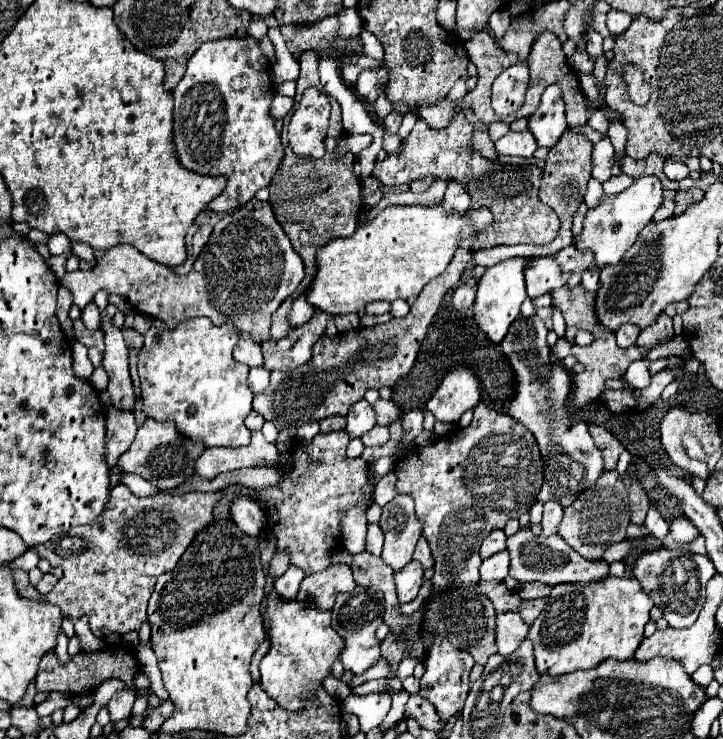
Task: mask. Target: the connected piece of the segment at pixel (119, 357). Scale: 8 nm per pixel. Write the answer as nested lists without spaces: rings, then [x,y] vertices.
[[[101,326],[105,332],[105,352],[103,352],[103,368],[109,374],[107,392],[115,408],[131,410],[135,402],[133,384],[129,378],[129,360],[127,346],[121,336],[121,330],[115,326]]]

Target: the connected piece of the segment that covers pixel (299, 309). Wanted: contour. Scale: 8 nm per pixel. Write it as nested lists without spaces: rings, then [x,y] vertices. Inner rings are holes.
[[[307,294],[299,296],[295,302],[293,302],[293,308],[289,312],[289,320],[291,320],[291,326],[301,326],[303,322],[307,322],[307,318],[311,318],[315,312],[315,308],[311,304],[307,304]]]

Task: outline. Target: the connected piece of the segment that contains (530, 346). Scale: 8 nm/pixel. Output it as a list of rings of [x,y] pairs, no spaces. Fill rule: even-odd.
[[[519,316],[503,338],[501,348],[511,360],[517,378],[517,392],[511,400],[509,414],[535,434],[545,464],[545,480],[541,492],[537,494],[537,500],[555,500],[561,506],[569,506],[575,496],[579,496],[579,492],[591,488],[605,472],[601,450],[589,434],[587,424],[583,420],[573,420],[567,412],[571,378],[561,366],[551,366],[553,356],[547,344],[547,328],[537,316]]]

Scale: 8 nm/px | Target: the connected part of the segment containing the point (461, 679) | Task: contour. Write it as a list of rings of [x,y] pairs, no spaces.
[[[435,640],[431,652],[427,654],[425,660],[425,674],[421,676],[421,690],[419,694],[429,700],[439,718],[445,722],[449,720],[457,710],[463,708],[465,698],[469,694],[469,672],[473,668],[473,656],[467,654],[465,650],[455,650],[451,644],[447,644],[447,640]]]

